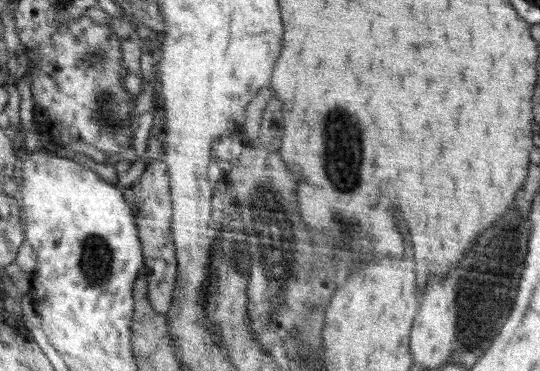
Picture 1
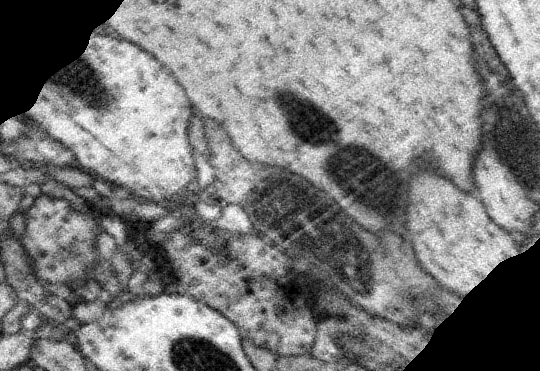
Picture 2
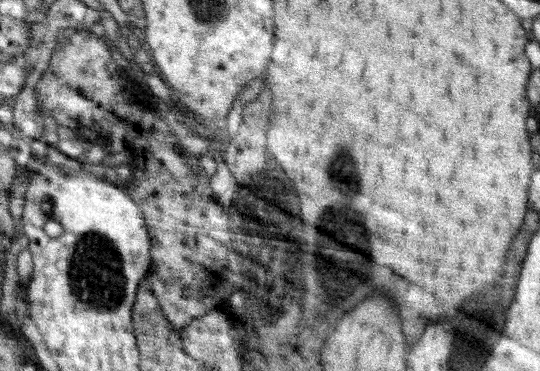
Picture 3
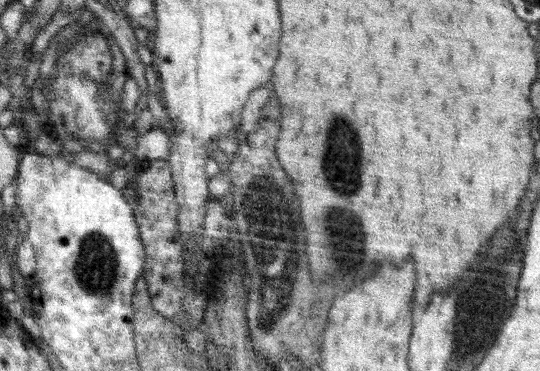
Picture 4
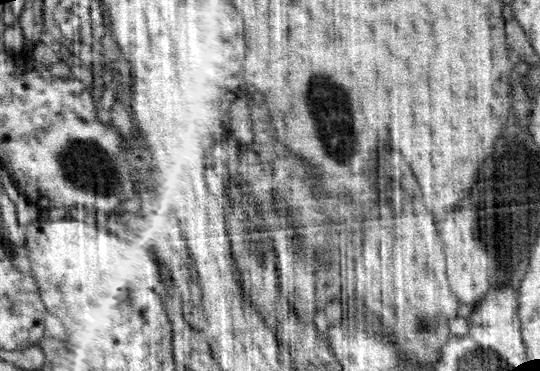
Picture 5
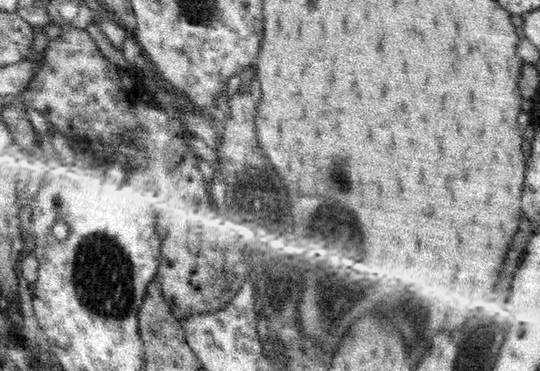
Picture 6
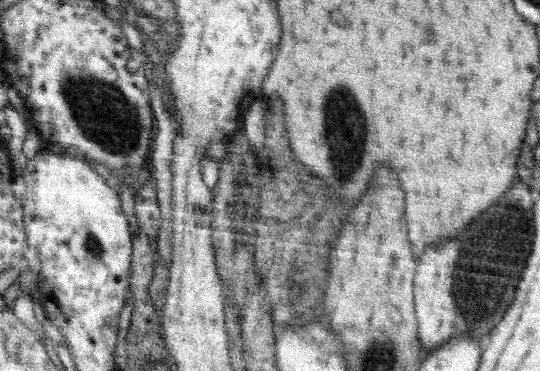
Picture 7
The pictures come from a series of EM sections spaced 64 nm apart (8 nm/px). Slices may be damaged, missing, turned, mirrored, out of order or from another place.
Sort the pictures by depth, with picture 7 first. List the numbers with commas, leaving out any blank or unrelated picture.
7, 5, 1, 4, 2, 3, 6

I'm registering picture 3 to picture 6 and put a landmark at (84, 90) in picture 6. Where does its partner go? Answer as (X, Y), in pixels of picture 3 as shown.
(91, 92)

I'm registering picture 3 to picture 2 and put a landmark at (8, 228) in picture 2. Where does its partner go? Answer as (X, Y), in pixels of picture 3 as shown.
(53, 33)

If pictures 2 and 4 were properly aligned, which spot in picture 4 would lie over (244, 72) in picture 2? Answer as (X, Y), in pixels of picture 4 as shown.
(330, 86)

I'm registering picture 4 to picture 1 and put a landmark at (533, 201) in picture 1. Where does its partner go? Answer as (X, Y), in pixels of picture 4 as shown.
(533, 201)

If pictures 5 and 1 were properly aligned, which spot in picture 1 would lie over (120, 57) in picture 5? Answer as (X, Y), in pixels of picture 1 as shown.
(164, 15)

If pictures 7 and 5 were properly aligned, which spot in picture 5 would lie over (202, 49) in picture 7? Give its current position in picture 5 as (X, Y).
(166, 80)

